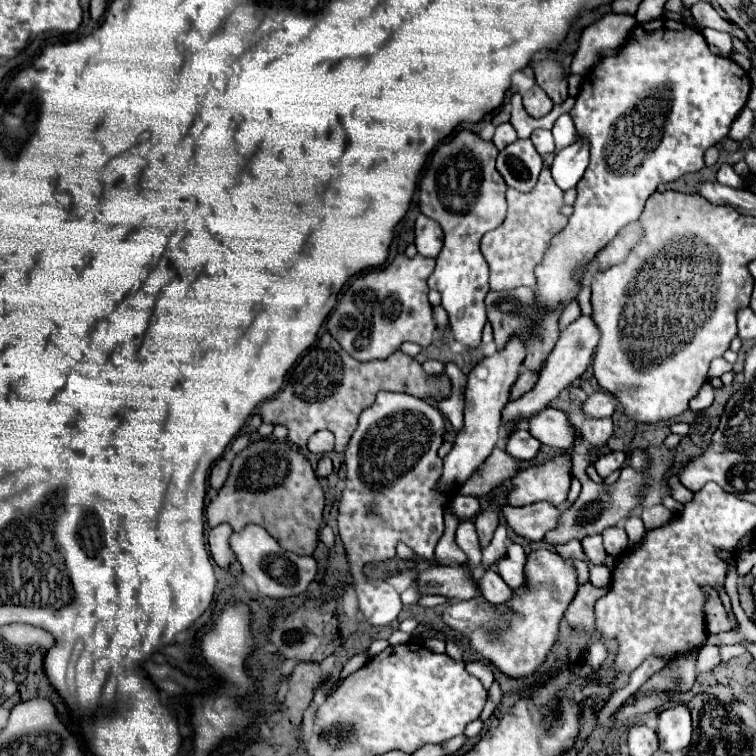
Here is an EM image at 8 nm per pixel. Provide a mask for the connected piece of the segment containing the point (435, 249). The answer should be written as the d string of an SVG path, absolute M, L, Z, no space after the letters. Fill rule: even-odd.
M420 214L416 220L416 248L418 254L426 256L426 258L436 258L442 250L442 228L438 222L430 220L428 216Z

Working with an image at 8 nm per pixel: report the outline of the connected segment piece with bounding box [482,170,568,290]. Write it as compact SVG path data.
M542 170L536 188L528 194L520 194L512 188L506 192L508 216L506 220L490 230L482 238L482 254L490 266L490 288L492 290L512 290L518 286L534 286L534 268L540 264L552 236L566 226L566 216L560 214L564 206L562 190L554 184L550 170Z

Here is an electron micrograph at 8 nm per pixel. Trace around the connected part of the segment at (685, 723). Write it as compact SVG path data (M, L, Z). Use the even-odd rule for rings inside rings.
M672 706L660 712L656 734L660 738L660 748L666 752L682 750L692 738L692 720L686 706Z

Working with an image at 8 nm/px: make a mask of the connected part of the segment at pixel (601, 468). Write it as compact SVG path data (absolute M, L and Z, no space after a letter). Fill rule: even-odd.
M608 452L608 454L600 456L600 458L594 462L594 468L596 468L596 472L598 472L602 478L606 478L606 476L610 476L614 470L622 468L624 462L626 462L626 454L624 454L624 452Z

